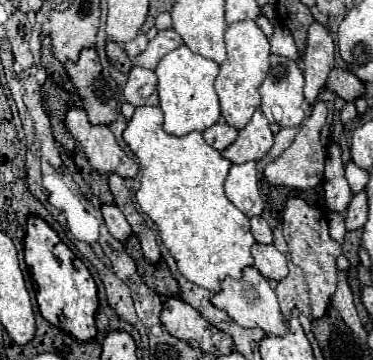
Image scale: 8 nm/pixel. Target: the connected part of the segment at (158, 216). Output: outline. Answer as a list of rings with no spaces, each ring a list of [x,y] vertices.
[[[159,106],[135,108],[135,114],[123,132],[123,140],[133,150],[133,154],[139,158],[141,172],[143,172],[141,188],[135,194],[137,204],[157,224],[163,246],[173,254],[179,272],[189,282],[193,282],[213,294],[219,292],[221,282],[227,276],[231,276],[231,278],[243,276],[243,268],[253,266],[249,250],[255,244],[255,238],[249,228],[249,218],[225,196],[225,190],[223,190],[223,182],[227,178],[231,162],[227,158],[223,158],[215,148],[211,148],[203,140],[201,132],[191,132],[187,136],[171,136],[171,134],[163,132]]]

